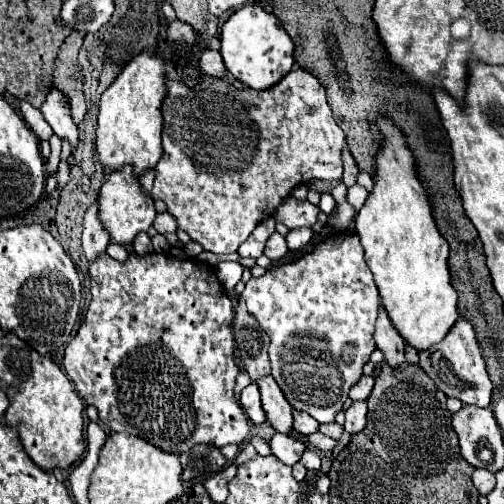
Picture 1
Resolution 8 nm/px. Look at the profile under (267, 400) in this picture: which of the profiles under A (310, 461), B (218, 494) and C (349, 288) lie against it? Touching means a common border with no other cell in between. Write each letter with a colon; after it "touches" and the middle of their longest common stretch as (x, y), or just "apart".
A: apart
B: apart
C: touches (282, 391)

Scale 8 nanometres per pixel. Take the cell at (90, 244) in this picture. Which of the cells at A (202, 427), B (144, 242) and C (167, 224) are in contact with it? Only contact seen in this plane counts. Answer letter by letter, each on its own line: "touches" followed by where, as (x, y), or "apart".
A: touches (96, 258)
B: apart
C: apart

